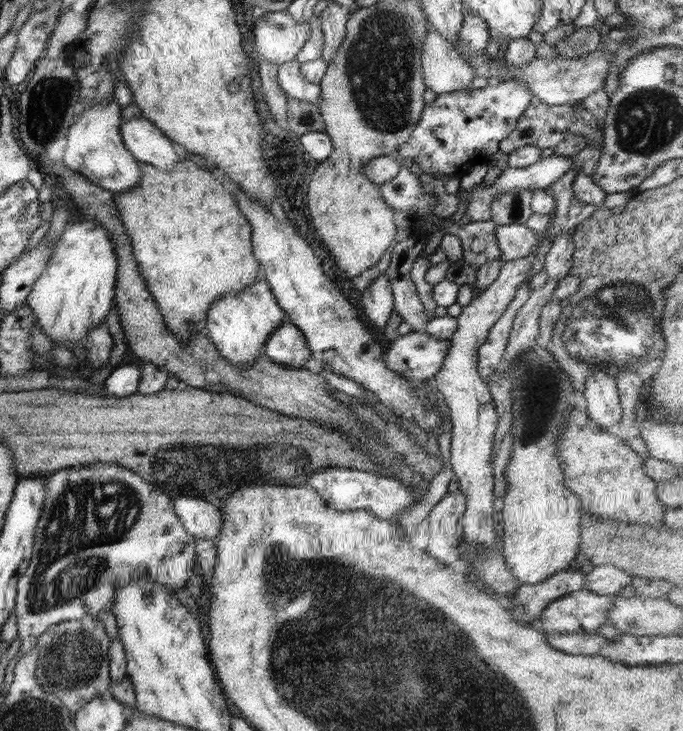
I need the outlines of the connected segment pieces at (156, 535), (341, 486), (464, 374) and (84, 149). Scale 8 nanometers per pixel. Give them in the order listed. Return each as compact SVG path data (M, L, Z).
M103 462L79 464L79 466L74 466L70 470L62 470L48 475L46 480L45 505L43 506L43 515L36 525L32 556L26 572L17 582L14 614L16 614L17 618L17 633L21 638L19 658L24 658L34 648L35 643L42 633L56 623L62 623L68 620L82 620L82 618L89 614L98 615L100 612L112 612L116 591L137 580L141 574L147 574L151 580L168 588L177 589L185 587L187 580L193 573L194 562L197 558L196 552L194 551L195 538L184 528L182 521L179 519L173 505L173 498L170 498L160 487L146 482L139 474L132 472L129 468L118 466L118 464L104 464Z
M320 469L307 478L306 486L314 488L330 508L339 511L369 510L381 519L398 524L396 514L410 504L418 502L418 498L415 498L413 492L411 492L411 488L394 477L385 477L378 473L364 472L358 469Z
M538 248L532 251L528 256L513 260L502 261L500 272L495 281L484 289L480 296L474 296L468 306L464 306L462 312L457 316L457 329L450 338L451 345L446 353L441 369L433 376L436 381L438 390L444 395L444 400L450 410L450 420L452 423L452 446L450 449L452 470L458 477L456 484L464 496L467 498L466 510L464 511L461 523L463 526L464 540L469 544L471 549L485 549L494 546L497 531L494 527L494 500L496 496L493 493L494 477L492 469L492 454L494 446L495 430L498 426L498 413L494 404L493 396L489 391L489 385L482 380L478 367L478 349L479 346L487 339L490 329L498 322L498 318L508 309L508 305L514 300L516 290L519 290L521 284L529 278L529 272L533 262L537 259Z
M111 96L101 102L93 102L67 130L63 162L70 171L88 179L90 183L113 194L132 191L140 183L140 161L136 160L123 141L121 111L116 98Z

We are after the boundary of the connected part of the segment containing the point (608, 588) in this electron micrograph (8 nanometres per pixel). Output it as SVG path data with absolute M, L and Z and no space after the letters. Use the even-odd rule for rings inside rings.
M614 565L595 566L585 574L584 589L591 590L599 595L618 595L628 584L632 584L633 576L616 568Z

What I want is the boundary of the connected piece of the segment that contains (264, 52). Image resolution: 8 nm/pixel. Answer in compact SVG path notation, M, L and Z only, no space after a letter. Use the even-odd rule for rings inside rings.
M285 10L264 14L255 22L254 38L259 59L279 64L295 60L308 40L312 20L299 23Z

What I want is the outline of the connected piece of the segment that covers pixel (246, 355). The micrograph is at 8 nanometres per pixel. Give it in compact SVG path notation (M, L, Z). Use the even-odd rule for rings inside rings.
M260 278L240 293L218 299L208 309L206 335L222 358L241 368L257 362L269 336L286 320L287 314L278 305L268 281Z

